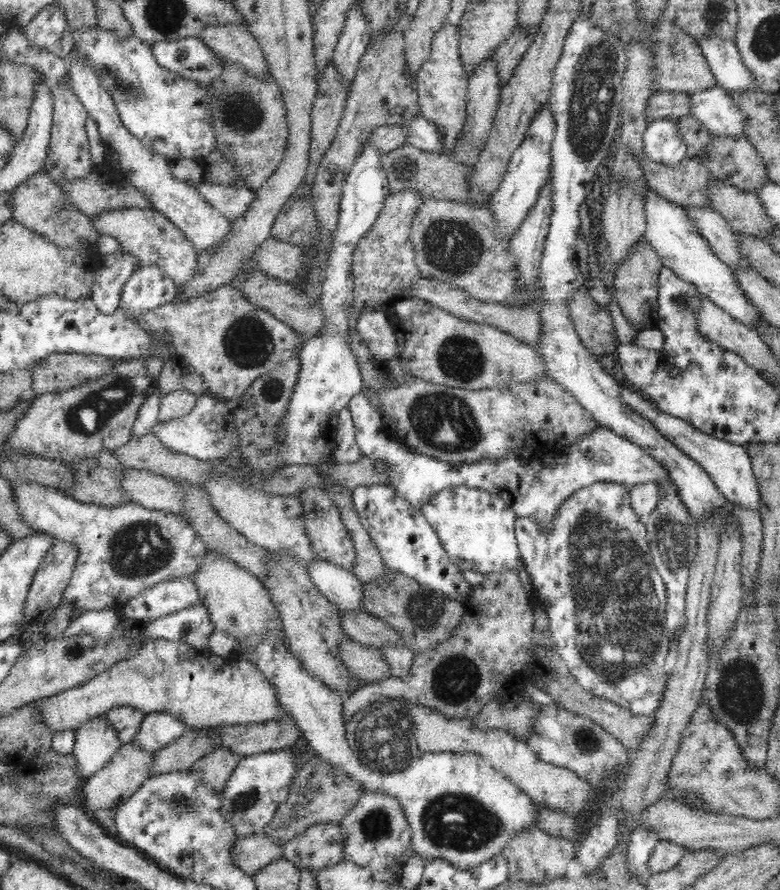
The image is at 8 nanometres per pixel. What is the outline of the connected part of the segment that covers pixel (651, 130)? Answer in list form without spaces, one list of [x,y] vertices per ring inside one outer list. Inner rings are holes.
[[[674,119],[652,121],[643,136],[645,154],[660,165],[676,166],[687,158],[687,146]]]

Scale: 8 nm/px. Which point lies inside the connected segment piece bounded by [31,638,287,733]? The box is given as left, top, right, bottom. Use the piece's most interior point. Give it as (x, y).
(203, 690)

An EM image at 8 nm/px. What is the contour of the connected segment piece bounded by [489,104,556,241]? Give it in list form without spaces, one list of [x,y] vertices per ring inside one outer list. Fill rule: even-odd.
[[[546,104],[540,114],[531,118],[529,129],[522,144],[512,153],[509,165],[500,184],[500,188],[493,194],[490,211],[498,223],[498,237],[511,240],[529,210],[537,203],[538,195],[550,174],[552,160],[552,142],[556,130],[556,119]]]

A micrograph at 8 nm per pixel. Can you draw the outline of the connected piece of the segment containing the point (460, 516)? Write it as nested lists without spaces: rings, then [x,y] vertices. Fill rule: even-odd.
[[[467,485],[445,488],[421,508],[421,513],[438,534],[450,561],[462,572],[501,573],[516,569],[521,562],[515,535],[517,516],[497,494]]]

